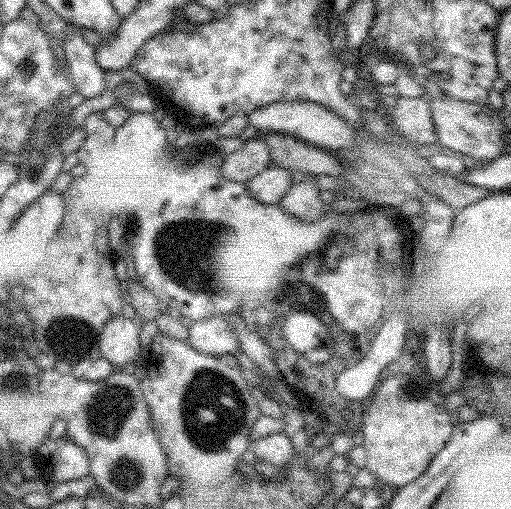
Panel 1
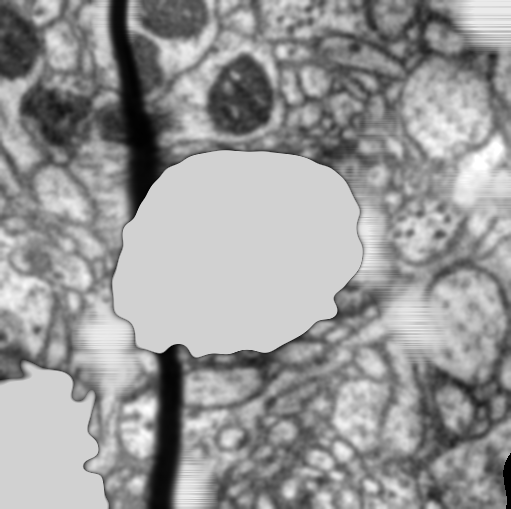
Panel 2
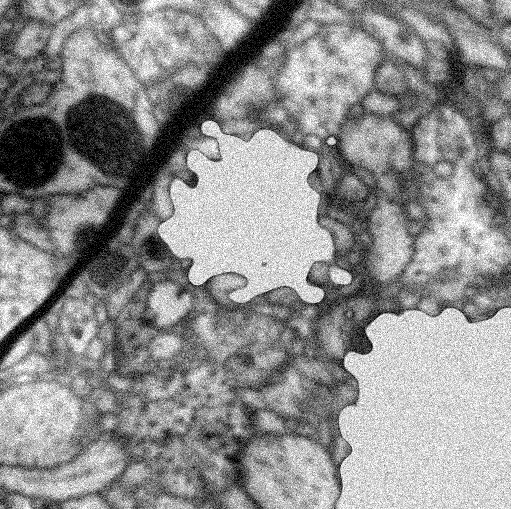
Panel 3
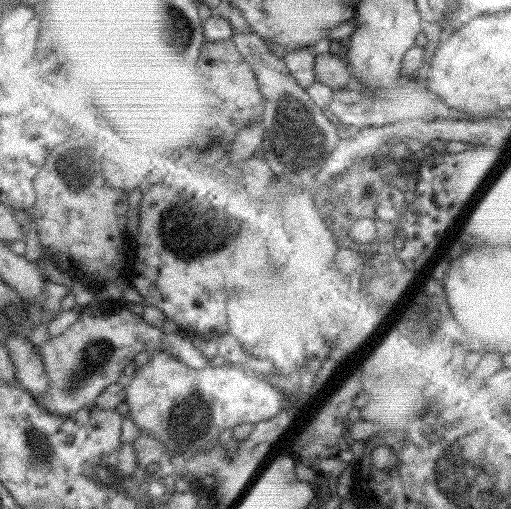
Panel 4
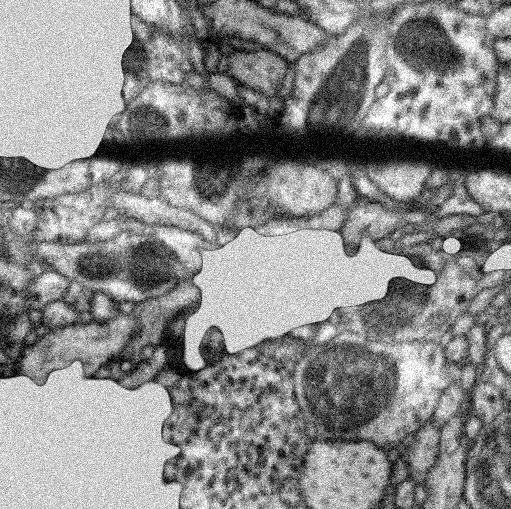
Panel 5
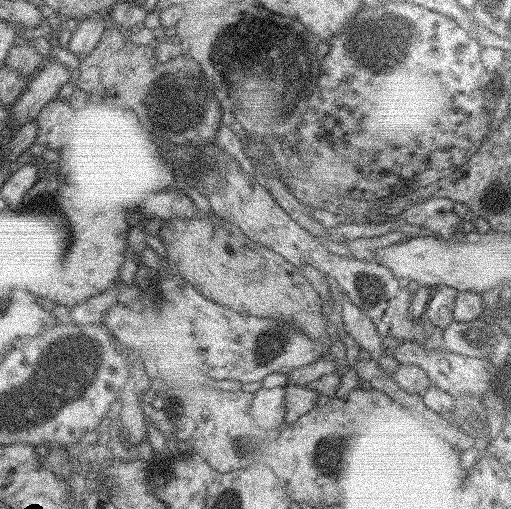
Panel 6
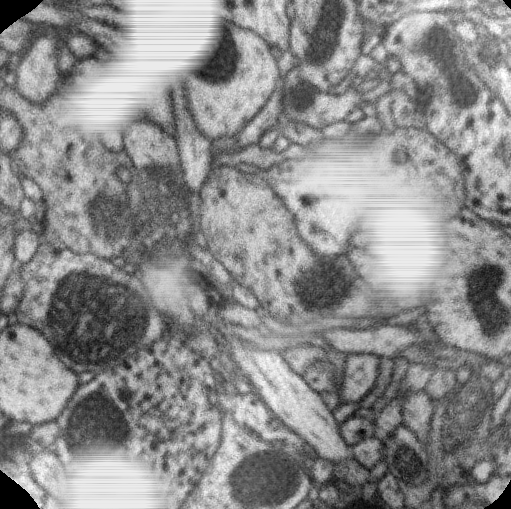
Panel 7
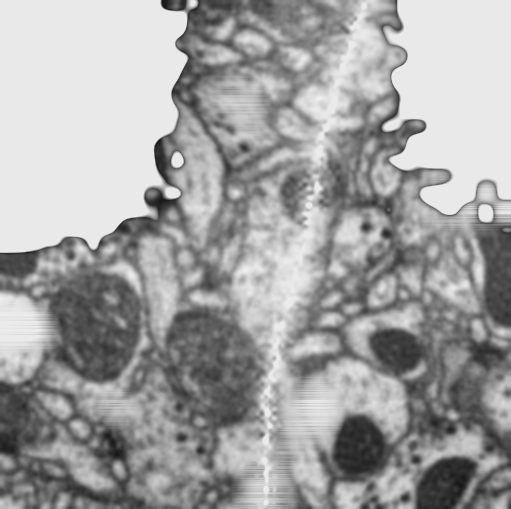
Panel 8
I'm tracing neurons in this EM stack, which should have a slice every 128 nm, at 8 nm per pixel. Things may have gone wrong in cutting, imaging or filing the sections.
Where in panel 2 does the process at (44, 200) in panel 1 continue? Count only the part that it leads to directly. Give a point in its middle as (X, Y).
(58, 197)

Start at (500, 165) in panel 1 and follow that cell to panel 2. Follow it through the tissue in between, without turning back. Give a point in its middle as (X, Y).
(458, 412)

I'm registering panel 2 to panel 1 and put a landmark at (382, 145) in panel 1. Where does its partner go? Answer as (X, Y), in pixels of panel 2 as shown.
(320, 375)

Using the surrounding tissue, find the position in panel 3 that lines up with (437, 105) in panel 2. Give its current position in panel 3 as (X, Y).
(49, 412)

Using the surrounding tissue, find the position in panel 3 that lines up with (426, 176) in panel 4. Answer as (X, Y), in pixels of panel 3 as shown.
(137, 379)

